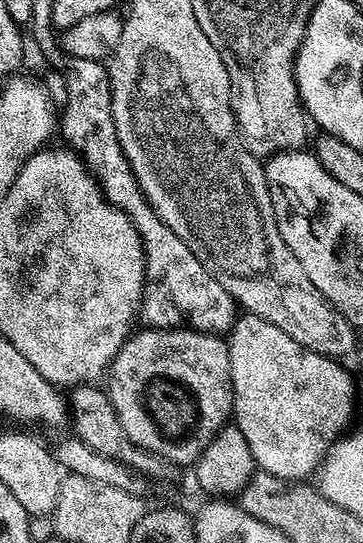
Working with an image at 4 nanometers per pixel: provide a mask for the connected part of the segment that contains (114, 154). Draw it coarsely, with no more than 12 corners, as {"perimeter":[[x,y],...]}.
{"perimeter":[[68,57],[58,129],[144,248],[139,320],[227,335],[236,300],[150,207],[103,60]]}

